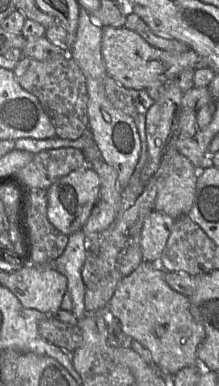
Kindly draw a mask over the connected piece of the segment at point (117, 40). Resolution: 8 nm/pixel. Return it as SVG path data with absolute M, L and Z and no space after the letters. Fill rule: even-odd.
M105 26L102 29L101 54L107 75L127 89L146 89L154 84L174 81L184 69L195 69L200 56L189 49L182 53L171 53L151 46L137 32L125 27Z

